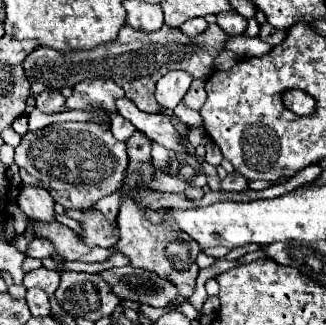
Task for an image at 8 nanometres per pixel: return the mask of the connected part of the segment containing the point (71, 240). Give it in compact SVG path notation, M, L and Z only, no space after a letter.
M33 223L37 237L51 239L57 255L67 261L83 261L83 263L105 263L111 255L117 253L115 247L89 247L75 231L61 223Z

